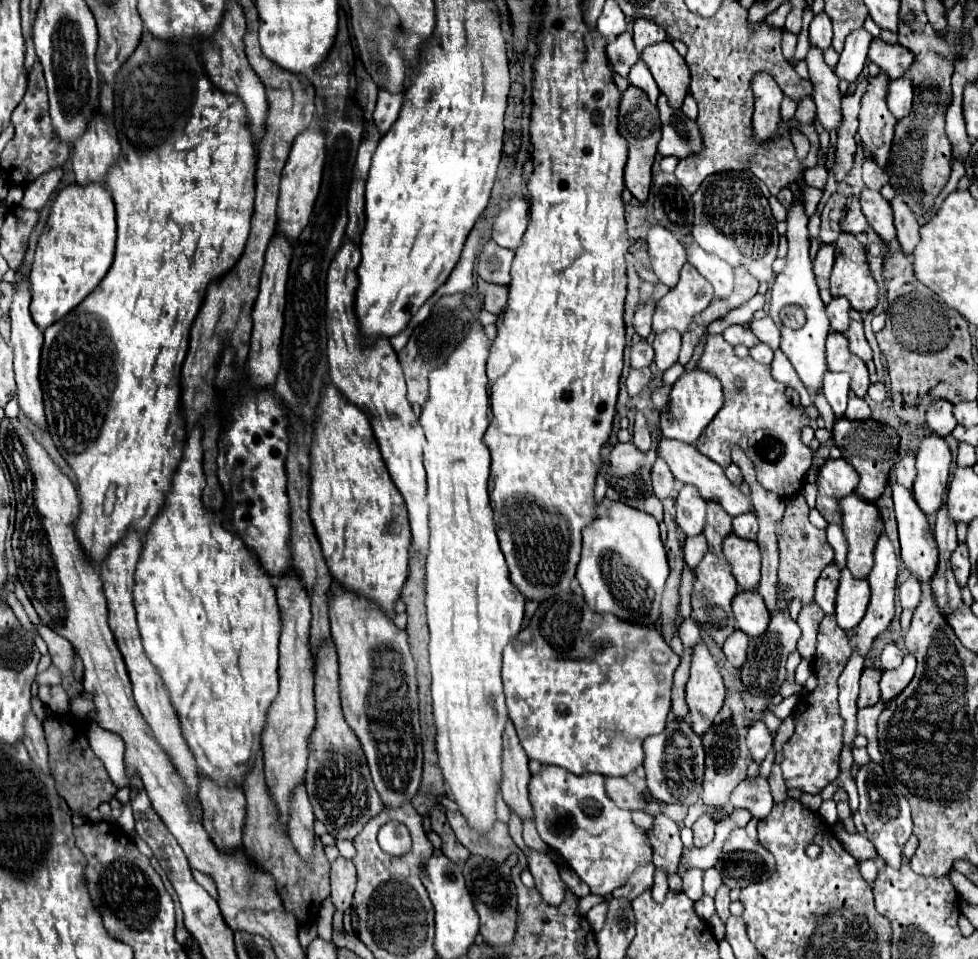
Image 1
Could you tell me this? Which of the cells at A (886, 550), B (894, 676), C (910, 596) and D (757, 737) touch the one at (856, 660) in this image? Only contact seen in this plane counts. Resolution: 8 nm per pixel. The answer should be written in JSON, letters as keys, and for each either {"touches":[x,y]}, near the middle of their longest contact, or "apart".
{"A":{"touches":[859,651]},"B":"apart","C":"apart","D":"apart"}

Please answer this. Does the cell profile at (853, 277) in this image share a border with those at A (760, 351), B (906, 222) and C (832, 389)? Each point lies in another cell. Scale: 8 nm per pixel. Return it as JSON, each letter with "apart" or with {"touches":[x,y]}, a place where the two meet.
{"A":"apart","B":"apart","C":"apart"}

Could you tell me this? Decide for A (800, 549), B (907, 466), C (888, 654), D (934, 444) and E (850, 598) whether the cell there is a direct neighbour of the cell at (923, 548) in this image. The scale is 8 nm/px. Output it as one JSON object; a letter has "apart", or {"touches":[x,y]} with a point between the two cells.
{"A":"apart","B":{"touches":[903,484]},"C":"apart","D":{"touches":[918,505]},"E":"apart"}

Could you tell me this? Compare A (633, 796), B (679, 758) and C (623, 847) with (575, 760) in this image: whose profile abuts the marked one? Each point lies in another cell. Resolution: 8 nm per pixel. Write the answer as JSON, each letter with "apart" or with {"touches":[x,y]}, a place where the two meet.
{"A":{"touches":[617,776]},"B":{"touches":[645,738]},"C":{"touches":[573,773]}}

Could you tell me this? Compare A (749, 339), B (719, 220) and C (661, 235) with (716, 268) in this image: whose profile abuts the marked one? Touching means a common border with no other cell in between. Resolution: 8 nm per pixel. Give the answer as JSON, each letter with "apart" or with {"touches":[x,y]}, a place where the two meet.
{"A":"apart","B":{"touches":[712,253]},"C":{"touches":[685,252]}}

